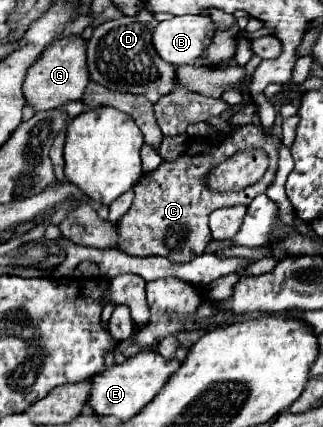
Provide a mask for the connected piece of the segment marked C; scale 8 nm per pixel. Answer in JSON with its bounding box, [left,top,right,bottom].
[118,124,280,264]

